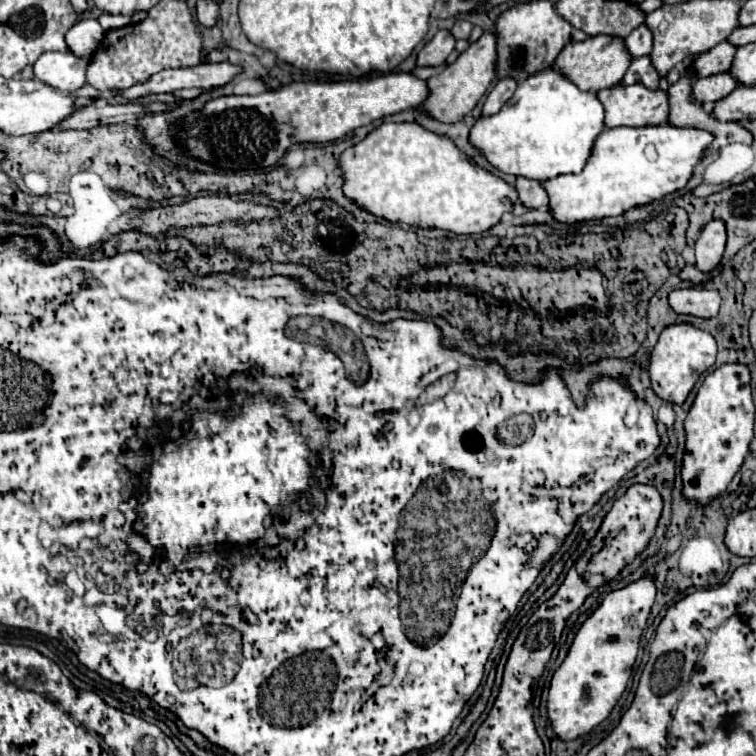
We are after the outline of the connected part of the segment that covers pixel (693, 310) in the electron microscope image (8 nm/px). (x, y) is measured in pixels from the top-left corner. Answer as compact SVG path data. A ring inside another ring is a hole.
M689 287L669 293L669 303L679 315L695 315L701 319L711 319L719 311L721 295L707 287Z

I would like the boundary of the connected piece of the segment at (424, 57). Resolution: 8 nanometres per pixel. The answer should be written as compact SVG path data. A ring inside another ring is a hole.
M443 29L439 31L419 53L417 53L417 65L427 67L427 65L443 65L447 55L455 49L455 37Z

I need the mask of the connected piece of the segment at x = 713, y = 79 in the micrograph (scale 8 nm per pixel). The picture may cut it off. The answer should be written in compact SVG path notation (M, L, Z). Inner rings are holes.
M729 73L711 75L711 77L703 77L703 79L695 79L695 97L699 97L699 101L703 101L703 105L715 103L715 101L723 99L725 95L729 95L735 87L739 87L739 83Z

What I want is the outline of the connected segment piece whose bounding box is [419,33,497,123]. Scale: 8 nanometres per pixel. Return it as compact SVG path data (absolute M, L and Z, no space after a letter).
M483 33L477 43L473 43L467 51L463 51L453 65L447 65L439 75L427 79L429 97L423 101L419 109L429 117L435 117L441 123L457 123L461 121L485 95L487 87L495 77L495 61L497 61L497 37L493 33Z

